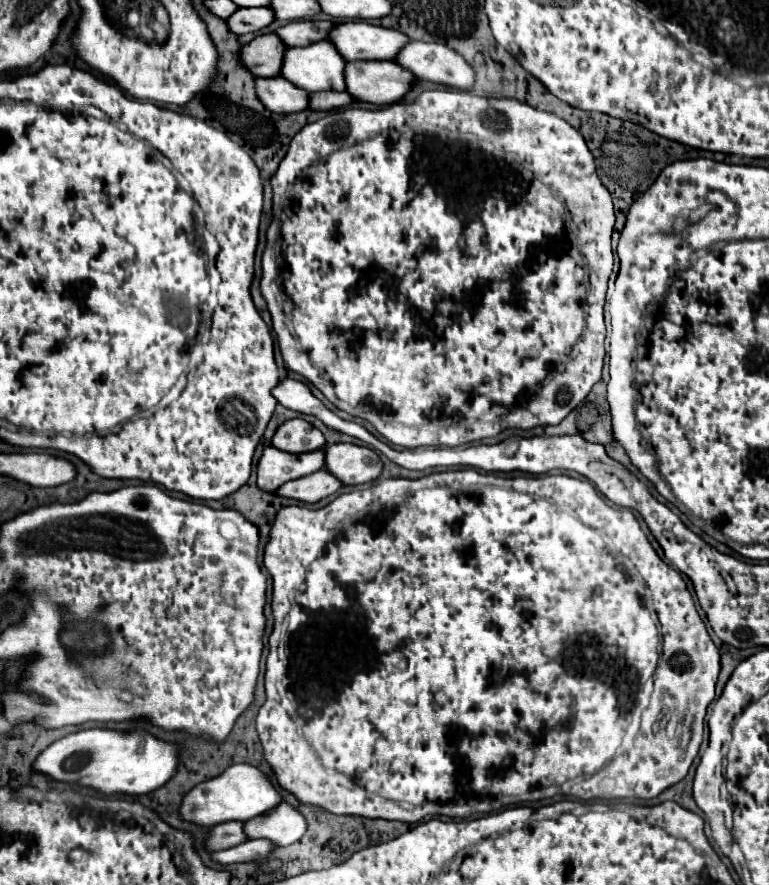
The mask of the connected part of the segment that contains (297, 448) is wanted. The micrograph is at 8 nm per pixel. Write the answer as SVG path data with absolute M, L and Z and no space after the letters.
M290 419L276 429L270 445L286 453L300 455L324 447L326 439L316 427L312 427L304 419Z

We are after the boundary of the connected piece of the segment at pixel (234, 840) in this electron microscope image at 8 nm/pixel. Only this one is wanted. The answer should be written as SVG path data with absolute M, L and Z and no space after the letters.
M230 821L230 823L222 823L222 825L216 825L208 831L208 839L204 841L204 849L206 851L220 851L220 849L230 849L244 839L244 835L240 835L242 831L242 823L240 821Z

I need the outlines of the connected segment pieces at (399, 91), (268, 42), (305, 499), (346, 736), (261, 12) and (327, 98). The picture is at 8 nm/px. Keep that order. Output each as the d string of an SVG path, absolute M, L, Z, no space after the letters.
M350 61L344 67L344 81L356 101L392 105L408 93L414 75L392 61Z
M268 33L260 35L248 45L240 49L240 63L254 75L254 77L276 77L280 75L280 63L284 45L280 43L278 35Z
M320 469L308 477L300 477L296 481L288 481L282 487L274 491L274 495L286 497L286 499L296 499L302 503L318 503L320 499L336 493L340 489L340 481L332 479L328 471Z
M474 469L440 471L422 479L384 479L374 487L366 487L366 491L356 489L342 493L316 511L300 505L290 505L278 511L264 553L264 567L274 579L272 611L276 623L266 663L268 699L256 717L256 731L264 747L264 759L280 787L292 793L300 803L320 807L332 815L388 819L410 825L426 815L486 815L490 809L496 811L506 805L540 801L558 793L572 795L580 801L652 799L682 781L686 773L692 771L694 775L709 741L708 724L704 724L706 709L714 699L714 687L718 698L728 679L720 683L722 668L720 670L720 653L716 646L720 648L723 643L711 629L706 629L700 619L700 611L696 611L692 601L692 596L696 597L692 582L688 577L682 579L678 571L668 567L674 565L666 559L635 509L610 507L600 497L602 493L596 485L586 481L586 477L569 477L566 471L554 475L521 472L522 475L514 479L484 475Z
M256 7L256 9L240 9L240 11L234 11L228 19L226 19L226 25L228 25L228 31L234 33L234 35L242 35L242 33L252 33L252 31L258 31L266 25L272 23L272 13L270 13L270 7Z
M320 91L308 95L308 103L312 111L332 111L350 105L352 101L354 99L348 93L338 93L338 91Z

